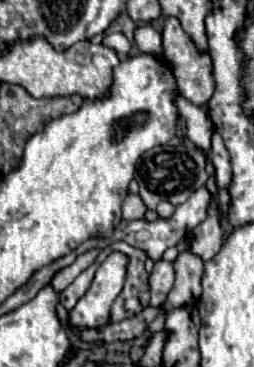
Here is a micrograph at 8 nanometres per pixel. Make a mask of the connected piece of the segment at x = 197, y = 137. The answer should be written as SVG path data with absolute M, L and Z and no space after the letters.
M180 94L174 96L174 104L176 104L180 116L186 120L186 136L188 136L188 140L208 156L208 152L210 152L210 136L214 132L214 124L208 118L206 108L202 110L200 106L192 104L190 100L184 100L184 96L180 96Z

